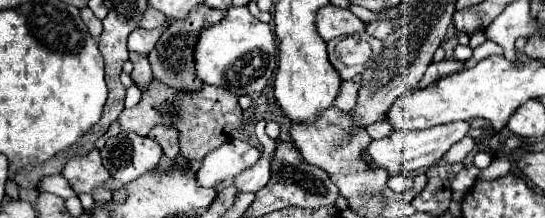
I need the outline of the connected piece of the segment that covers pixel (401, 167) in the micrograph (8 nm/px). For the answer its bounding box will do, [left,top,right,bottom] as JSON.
[362,123,470,173]

